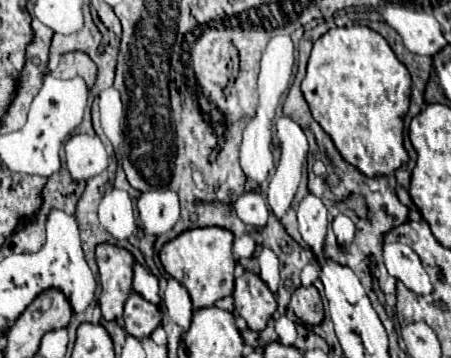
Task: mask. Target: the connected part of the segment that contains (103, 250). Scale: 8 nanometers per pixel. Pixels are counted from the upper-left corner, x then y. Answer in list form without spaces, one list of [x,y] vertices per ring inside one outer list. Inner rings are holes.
[[[100,244],[96,248],[96,264],[102,280],[98,304],[106,320],[118,320],[124,312],[124,302],[132,292],[134,262],[134,256],[124,248],[112,244]]]

